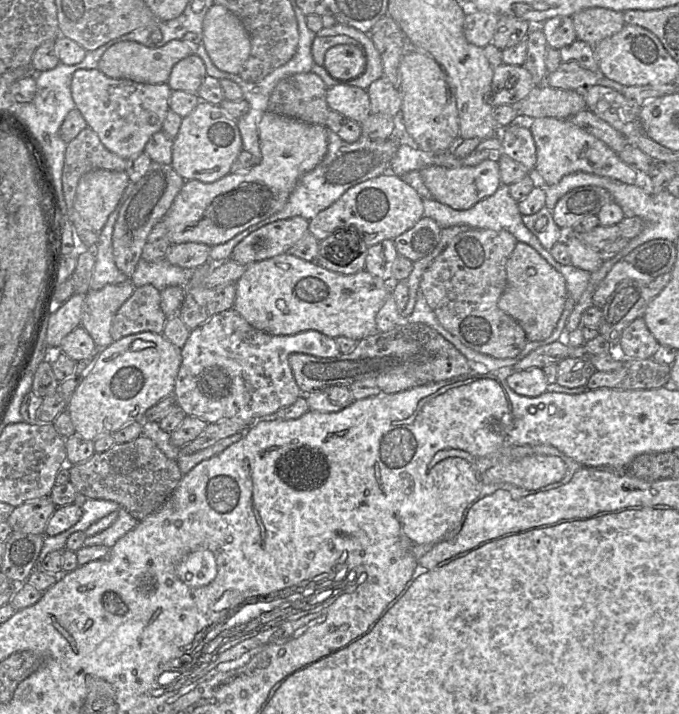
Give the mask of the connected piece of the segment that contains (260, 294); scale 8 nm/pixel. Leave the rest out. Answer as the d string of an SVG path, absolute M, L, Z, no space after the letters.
M284 253L247 265L245 272L236 282L233 309L252 327L270 335L295 335L315 330L333 339L346 337L360 341L377 332L376 316L391 294L392 283L385 282L366 270L352 275L335 273L315 262Z

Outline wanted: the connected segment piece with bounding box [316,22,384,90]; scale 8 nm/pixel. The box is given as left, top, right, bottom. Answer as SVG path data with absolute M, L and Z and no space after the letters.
M337 22L329 28L321 29L318 36L347 35L357 40L364 48L366 55L366 70L356 79L342 81L340 84L353 85L367 90L369 86L379 78L383 77L383 62L378 49L369 34L364 33L352 26Z

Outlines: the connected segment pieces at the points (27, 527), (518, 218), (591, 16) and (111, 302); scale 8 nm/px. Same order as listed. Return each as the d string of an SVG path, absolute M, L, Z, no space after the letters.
M49 496L28 500L14 507L7 522L14 532L44 534L56 508Z
M502 184L498 190L486 199L483 199L467 210L456 210L434 198L425 198L424 216L432 218L443 228L465 225L473 229L490 229L495 231L506 230L510 232L518 242L523 242L533 247L545 260L554 258L550 251L545 249L538 238L525 226L522 214L518 208L518 202L510 195L509 185Z
M589 8L572 16L576 39L595 46L618 33L626 24L622 12Z
M129 278L119 284L107 284L99 290L90 289L86 293L81 326L91 335L98 348L106 348L114 341L110 334L113 318L135 288Z

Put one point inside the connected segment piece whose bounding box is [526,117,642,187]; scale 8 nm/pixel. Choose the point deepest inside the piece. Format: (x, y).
(562, 148)

